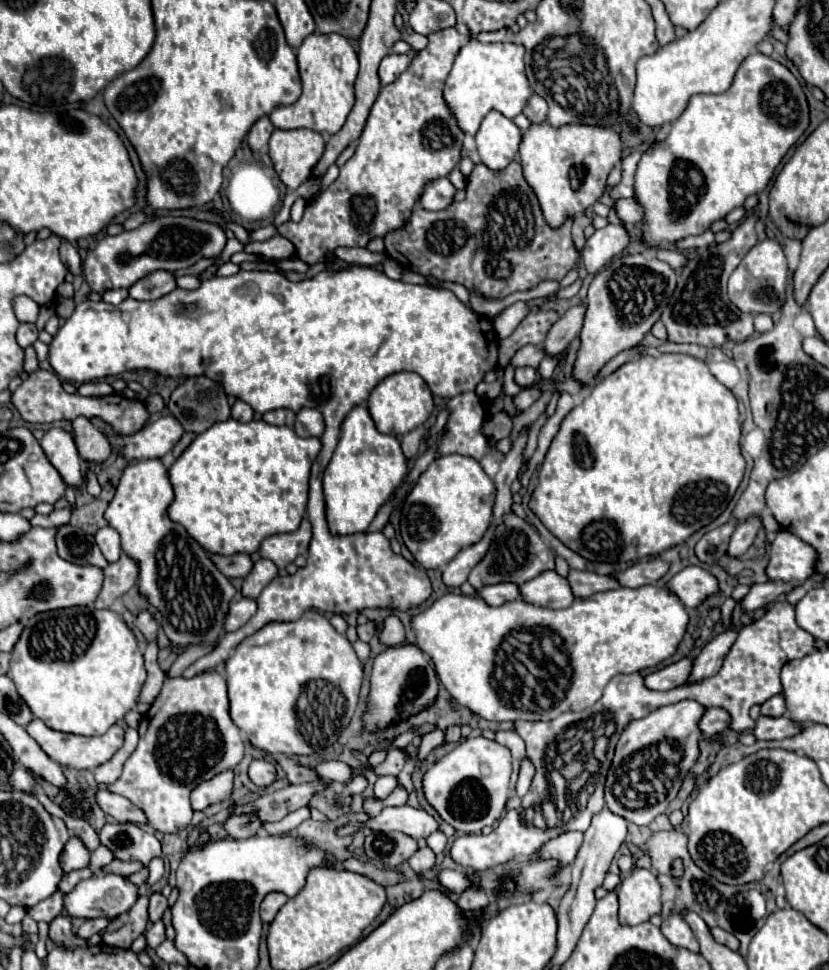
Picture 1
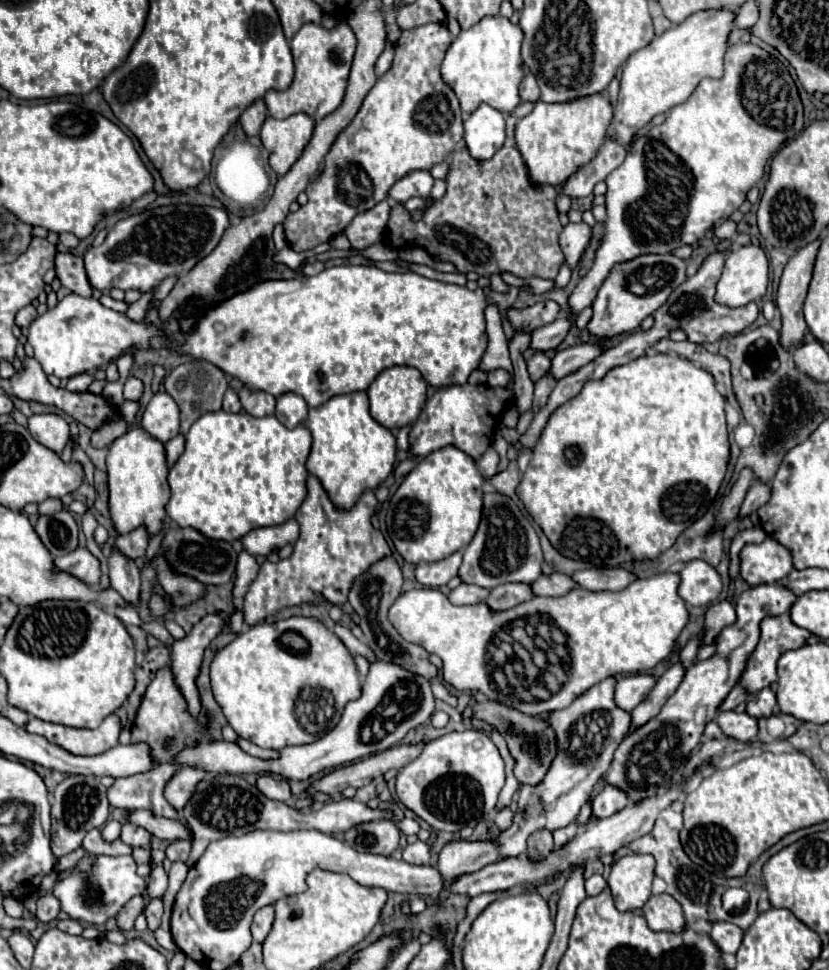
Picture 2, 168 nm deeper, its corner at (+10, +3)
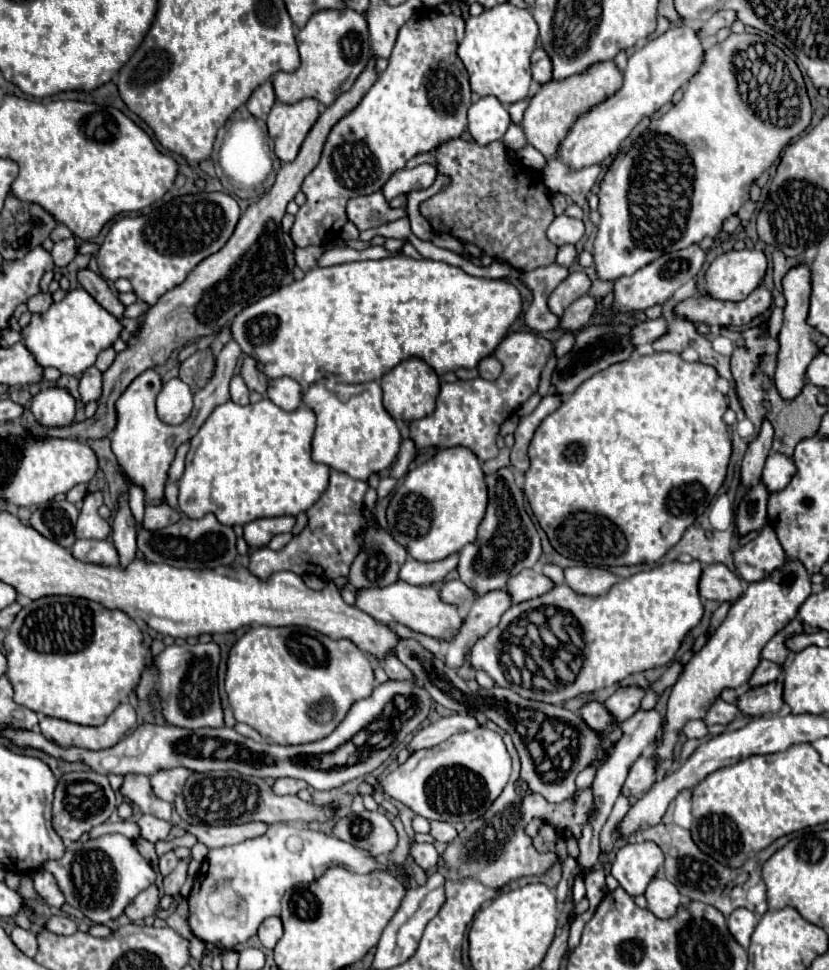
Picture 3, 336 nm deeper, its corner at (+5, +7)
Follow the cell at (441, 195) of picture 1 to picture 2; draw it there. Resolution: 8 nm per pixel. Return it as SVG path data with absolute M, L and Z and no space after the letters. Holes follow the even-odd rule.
M410 171L394 183L394 187L388 191L388 197L392 197L394 201L408 201L410 197L428 197L432 185L434 179L428 171Z

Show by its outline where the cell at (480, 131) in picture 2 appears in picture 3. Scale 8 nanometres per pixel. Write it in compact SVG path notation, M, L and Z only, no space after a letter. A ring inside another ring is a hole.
M481 97L469 107L469 133L479 145L489 145L497 139L503 139L511 117L507 107L495 97Z

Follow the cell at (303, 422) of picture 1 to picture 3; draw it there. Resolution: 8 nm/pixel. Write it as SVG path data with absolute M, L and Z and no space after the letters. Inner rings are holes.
M283 377L283 379L275 379L269 381L269 391L267 397L281 409L285 411L295 411L301 407L303 403L303 389L297 381L293 381L291 377Z

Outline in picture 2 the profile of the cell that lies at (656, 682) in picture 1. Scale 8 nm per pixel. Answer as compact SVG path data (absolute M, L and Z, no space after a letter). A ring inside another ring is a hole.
M642 673L618 677L616 691L614 691L614 703L630 713L640 701L646 699L646 695L654 687L654 683L656 683L656 679L652 675L642 675Z

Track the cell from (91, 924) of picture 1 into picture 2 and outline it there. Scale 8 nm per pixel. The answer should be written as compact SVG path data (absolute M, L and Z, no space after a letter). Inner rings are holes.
M62 919L62 921L58 921L56 927L64 933L70 933L70 935L82 935L82 925L74 919Z

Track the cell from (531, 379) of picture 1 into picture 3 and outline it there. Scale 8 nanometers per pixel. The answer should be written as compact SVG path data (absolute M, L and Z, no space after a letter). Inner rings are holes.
M493 355L481 359L481 363L479 363L479 375L481 375L483 379L487 379L487 381L499 379L501 371L503 371L503 365L501 365Z

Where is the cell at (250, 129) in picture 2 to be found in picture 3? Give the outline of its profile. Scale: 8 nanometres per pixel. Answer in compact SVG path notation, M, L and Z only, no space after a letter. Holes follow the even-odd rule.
M263 83L261 87L257 87L251 95L251 99L247 101L247 109L253 117L257 119L265 119L267 113L271 111L271 107L275 105L275 93L273 93L273 87L271 83Z

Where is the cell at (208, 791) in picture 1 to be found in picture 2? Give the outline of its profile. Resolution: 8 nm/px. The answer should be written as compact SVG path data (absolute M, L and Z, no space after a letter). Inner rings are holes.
M184 767L178 773L174 773L174 779L170 779L170 783L166 783L166 787L164 787L166 801L176 811L180 811L188 803L188 799L194 793L194 787L198 785L198 781L204 779L204 775L206 775L204 771L198 771L194 767Z

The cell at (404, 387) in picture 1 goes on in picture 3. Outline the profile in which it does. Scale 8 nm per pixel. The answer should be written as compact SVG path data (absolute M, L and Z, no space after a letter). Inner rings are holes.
M411 357L401 361L397 367L393 367L389 373L381 379L383 389L383 407L395 421L413 421L423 419L435 409L435 399L439 395L439 379L437 373L423 363L423 359Z

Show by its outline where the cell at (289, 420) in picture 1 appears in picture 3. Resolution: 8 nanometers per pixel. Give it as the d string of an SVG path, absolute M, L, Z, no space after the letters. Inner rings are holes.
M251 357L243 359L243 369L241 369L241 377L245 379L245 385L249 387L249 391L257 391L261 395L267 395L267 377L257 369L257 363Z

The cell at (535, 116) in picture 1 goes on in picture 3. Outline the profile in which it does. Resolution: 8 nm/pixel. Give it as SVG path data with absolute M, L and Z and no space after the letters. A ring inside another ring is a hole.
M535 49L531 57L531 75L533 75L533 81L539 85L545 85L551 81L551 59L547 59L547 53L543 49Z

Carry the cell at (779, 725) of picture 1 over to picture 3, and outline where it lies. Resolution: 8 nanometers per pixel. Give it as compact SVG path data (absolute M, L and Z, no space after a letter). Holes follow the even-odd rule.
M717 699L717 701L711 705L711 709L707 711L705 723L707 723L707 725L715 725L715 723L727 725L727 723L731 723L739 713L741 713L741 711L739 711L737 705L731 705L731 703L725 703L723 699Z

